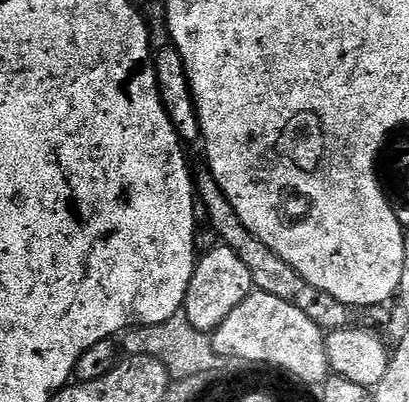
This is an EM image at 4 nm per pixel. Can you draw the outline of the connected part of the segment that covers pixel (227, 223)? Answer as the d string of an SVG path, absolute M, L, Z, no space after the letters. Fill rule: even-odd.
M208 169L195 172L195 192L197 193L201 208L202 205L208 213L208 221L215 233L221 238L221 244L228 246L236 252L237 256L248 266L248 271L252 273L253 283L257 290L270 293L274 297L279 297L282 301L288 301L296 305L298 309L311 318L316 325L323 331L338 330L349 326L352 319L351 308L337 301L336 297L329 296L322 289L310 285L304 281L299 274L286 261L280 260L280 257L268 249L259 238L240 221L239 215L232 209L231 203L226 195L219 188L218 182L212 177Z

